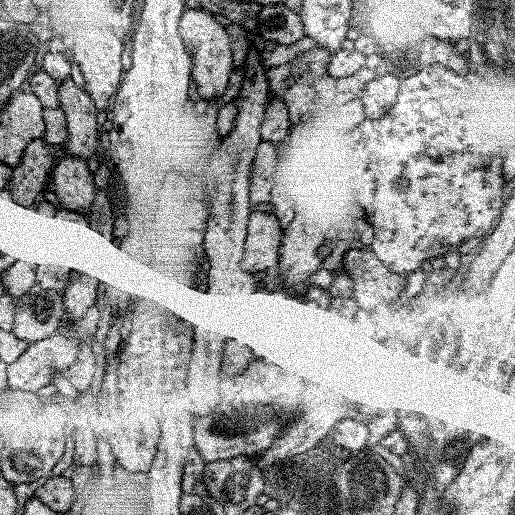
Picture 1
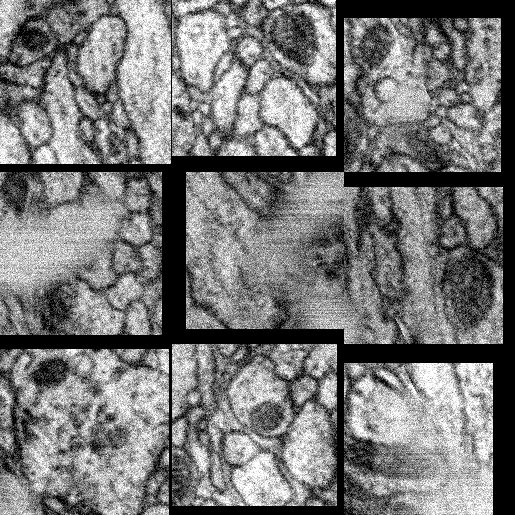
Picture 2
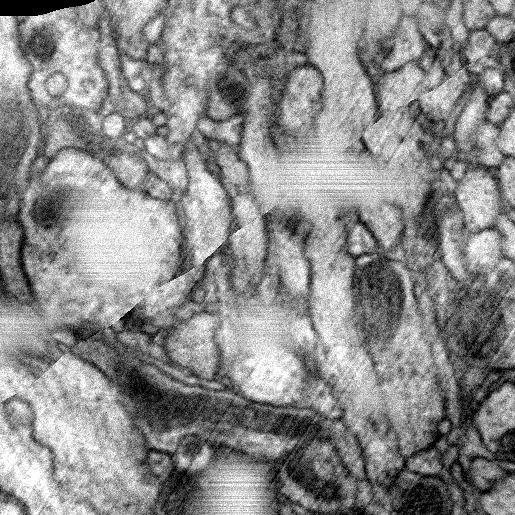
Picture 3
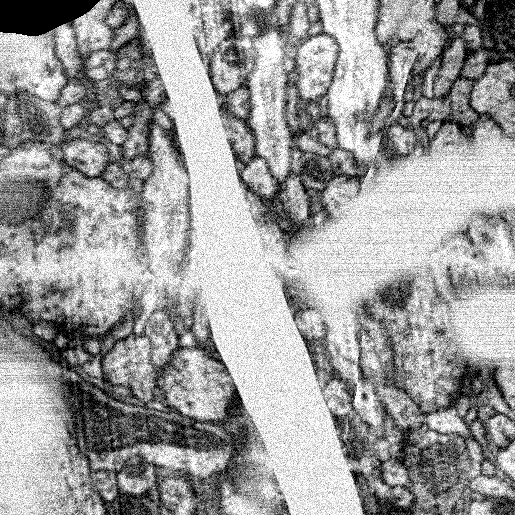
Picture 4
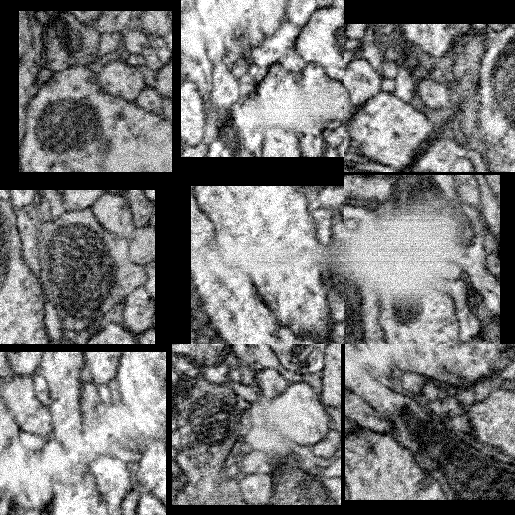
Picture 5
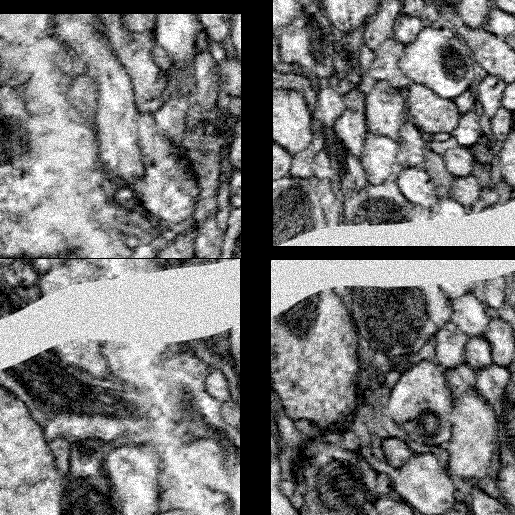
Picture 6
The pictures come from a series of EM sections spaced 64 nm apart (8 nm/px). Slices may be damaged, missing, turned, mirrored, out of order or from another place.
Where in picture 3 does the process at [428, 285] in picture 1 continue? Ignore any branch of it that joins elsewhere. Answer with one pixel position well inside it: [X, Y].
[135, 339]

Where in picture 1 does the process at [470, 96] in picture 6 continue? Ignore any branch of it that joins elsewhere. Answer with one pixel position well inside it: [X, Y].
[0, 175]

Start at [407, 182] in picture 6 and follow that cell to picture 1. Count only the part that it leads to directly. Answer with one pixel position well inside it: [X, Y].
[37, 313]

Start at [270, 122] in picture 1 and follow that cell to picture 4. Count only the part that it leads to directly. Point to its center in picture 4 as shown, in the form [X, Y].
[236, 132]

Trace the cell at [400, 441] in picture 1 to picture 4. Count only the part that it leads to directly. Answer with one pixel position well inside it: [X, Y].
[107, 483]

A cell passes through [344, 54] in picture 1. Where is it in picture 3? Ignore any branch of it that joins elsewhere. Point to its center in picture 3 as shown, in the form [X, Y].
[157, 147]

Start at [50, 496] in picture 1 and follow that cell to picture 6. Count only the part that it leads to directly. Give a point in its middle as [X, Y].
[398, 453]

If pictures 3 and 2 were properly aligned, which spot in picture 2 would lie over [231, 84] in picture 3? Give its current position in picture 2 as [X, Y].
[32, 28]

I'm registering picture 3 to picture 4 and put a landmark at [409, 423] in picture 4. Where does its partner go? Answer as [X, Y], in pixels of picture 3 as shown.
[390, 465]

